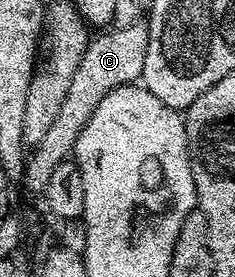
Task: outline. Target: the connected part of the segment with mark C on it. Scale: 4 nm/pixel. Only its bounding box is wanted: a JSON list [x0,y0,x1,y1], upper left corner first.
[24,21,149,197]

